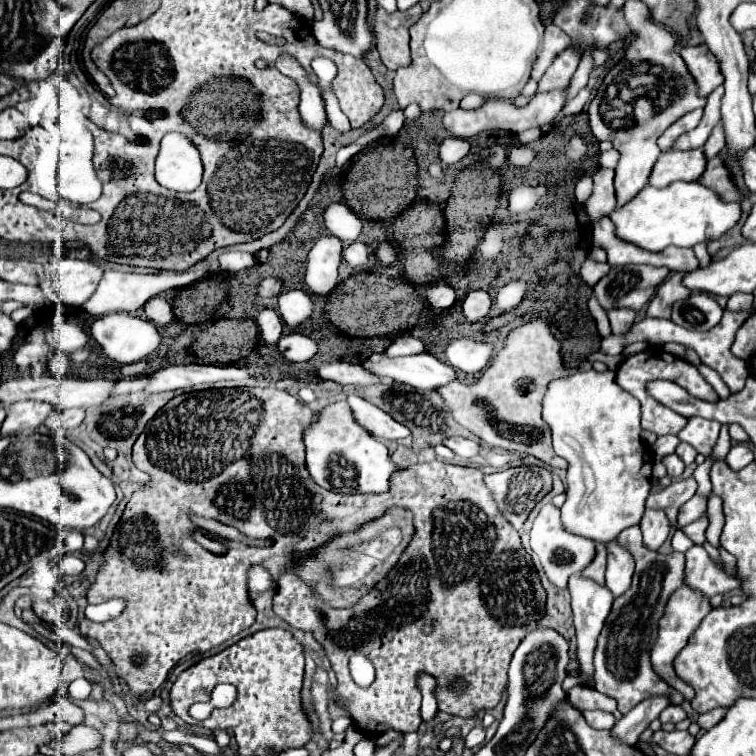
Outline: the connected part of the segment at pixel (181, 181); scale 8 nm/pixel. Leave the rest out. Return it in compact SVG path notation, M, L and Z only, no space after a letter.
M168 133L156 159L156 181L172 191L194 191L202 181L202 159L190 137Z

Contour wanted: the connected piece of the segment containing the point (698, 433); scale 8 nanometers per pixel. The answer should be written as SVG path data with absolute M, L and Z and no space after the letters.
M691 417L688 419L684 431L678 433L678 438L681 442L696 447L698 453L708 457L712 453L712 447L716 445L718 431L720 431L720 423L702 417Z

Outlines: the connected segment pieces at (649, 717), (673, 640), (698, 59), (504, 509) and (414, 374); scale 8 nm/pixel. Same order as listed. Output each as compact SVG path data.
M656 695L650 697L646 701L642 701L640 705L636 705L630 713L626 713L620 721L616 721L616 725L612 727L612 737L624 745L636 745L638 743L638 735L650 725L650 721L654 721L668 705L672 705L668 695Z
M682 585L672 593L672 597L666 605L666 615L664 615L664 619L660 619L660 625L658 625L658 641L652 647L654 669L660 673L660 677L664 677L664 681L668 685L672 685L676 691L680 691L684 695L684 699L692 699L692 687L676 675L672 663L674 663L676 655L680 653L680 649L684 649L684 645L688 643L688 637L698 629L700 621L708 615L710 609L712 609L710 601L704 601L704 597L696 597L696 593L692 593L692 589Z
M706 43L684 47L680 55L684 57L692 77L696 77L696 83L700 83L702 97L708 97L718 85L724 83L724 75L720 73L720 63L716 55L706 47Z
M514 467L484 477L500 513L518 531L534 505L552 489L552 473L544 467Z
M418 355L386 359L380 365L382 365L380 367L382 375L392 377L398 383L412 385L416 389L436 389L440 385L446 385L446 383L458 379L454 367L450 367L438 359L436 359L436 365L422 365Z

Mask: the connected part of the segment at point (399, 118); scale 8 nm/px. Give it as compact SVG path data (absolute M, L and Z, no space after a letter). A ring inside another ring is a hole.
M400 109L392 111L378 127L374 127L374 141L384 135L396 135L404 123L404 113Z

